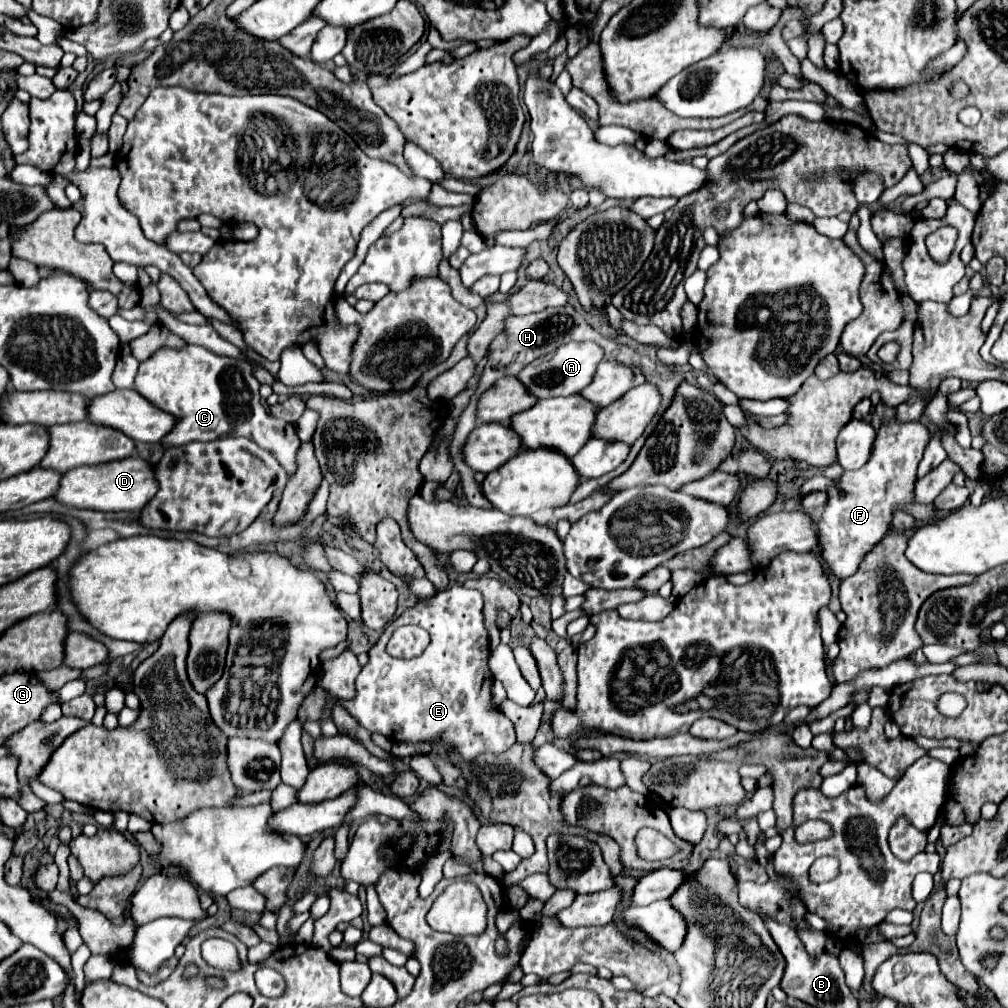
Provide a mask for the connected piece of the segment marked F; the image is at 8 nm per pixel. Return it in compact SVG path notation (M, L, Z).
M886 418L876 434L876 446L870 460L860 470L844 472L836 484L826 488L828 502L818 520L818 546L834 576L848 578L858 570L862 556L890 530L896 510L908 512L922 524L936 520L938 508L934 508L934 504L918 504L914 500L916 470L930 438L928 428L920 420L902 422L898 418Z

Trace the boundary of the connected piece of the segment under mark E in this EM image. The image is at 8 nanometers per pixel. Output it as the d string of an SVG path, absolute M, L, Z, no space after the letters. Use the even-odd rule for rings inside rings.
M450 586L442 592L436 592L434 598L422 600L416 606L408 608L402 616L398 616L392 624L386 626L380 640L370 650L370 662L362 668L362 672L356 678L356 696L352 700L340 700L340 698L328 698L324 706L324 716L332 718L334 704L340 704L360 726L364 726L368 732L380 732L390 740L436 740L438 754L444 756L448 746L454 746L464 760L474 760L482 752L506 752L514 742L514 724L498 712L490 704L492 694L492 674L488 668L488 656L490 656L490 640L488 632L484 628L484 614L482 614L482 594L478 590L468 590L464 586ZM404 624L414 624L424 628L430 634L430 644L422 652L422 656L412 660L400 660L386 654L386 644L394 630Z

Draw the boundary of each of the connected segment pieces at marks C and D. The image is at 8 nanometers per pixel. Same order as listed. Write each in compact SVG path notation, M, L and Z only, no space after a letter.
M186 344L180 350L160 348L148 360L140 362L134 388L154 406L174 414L180 422L162 440L166 448L184 446L188 442L208 442L226 436L244 436L260 448L278 456L288 474L296 470L296 452L300 440L294 424L278 420L266 412L260 402L260 382L254 378L248 360L218 356L204 346Z
M130 456L124 460L114 460L96 466L80 466L62 476L56 498L62 504L74 508L90 508L90 510L142 510L156 494L158 482L154 480L154 466L138 456Z

